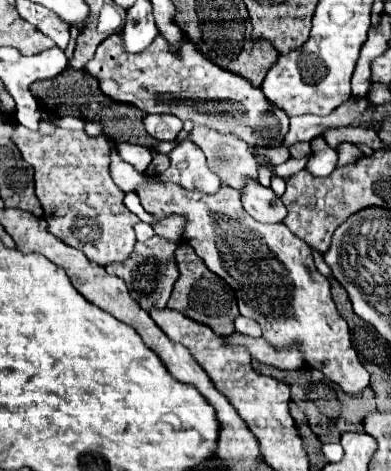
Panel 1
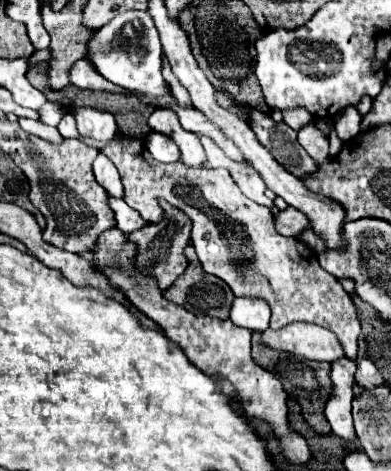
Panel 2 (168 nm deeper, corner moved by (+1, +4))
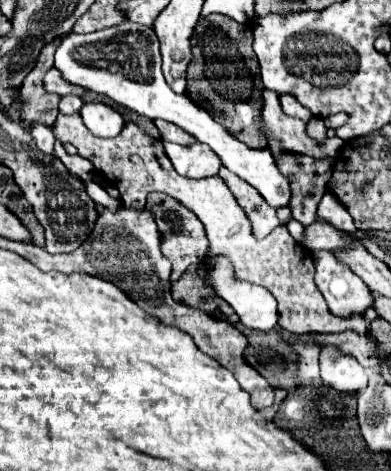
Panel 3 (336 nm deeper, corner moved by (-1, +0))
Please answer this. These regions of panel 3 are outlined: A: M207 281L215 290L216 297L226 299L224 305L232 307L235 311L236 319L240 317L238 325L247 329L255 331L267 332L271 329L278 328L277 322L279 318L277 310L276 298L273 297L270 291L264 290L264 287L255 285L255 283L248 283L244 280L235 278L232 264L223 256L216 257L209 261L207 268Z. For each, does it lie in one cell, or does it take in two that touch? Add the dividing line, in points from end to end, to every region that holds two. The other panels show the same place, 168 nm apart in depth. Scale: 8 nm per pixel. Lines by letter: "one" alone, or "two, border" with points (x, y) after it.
A: one

